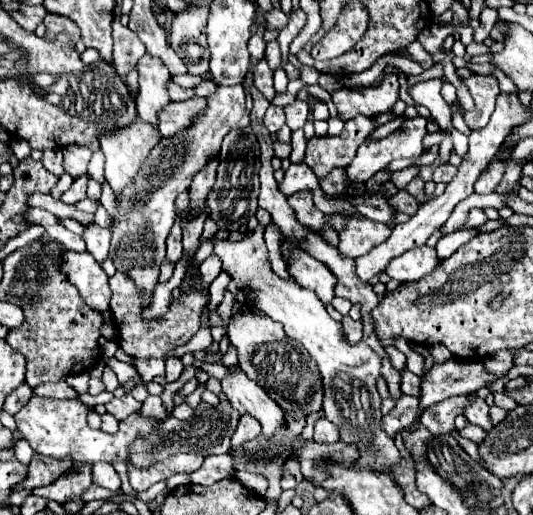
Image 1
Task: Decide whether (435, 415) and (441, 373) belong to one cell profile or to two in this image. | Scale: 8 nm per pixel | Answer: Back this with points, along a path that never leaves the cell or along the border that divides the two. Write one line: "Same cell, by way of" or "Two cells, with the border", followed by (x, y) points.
Two cells, with the border (419, 419), (426, 408), (446, 398), (462, 395), (473, 396)

